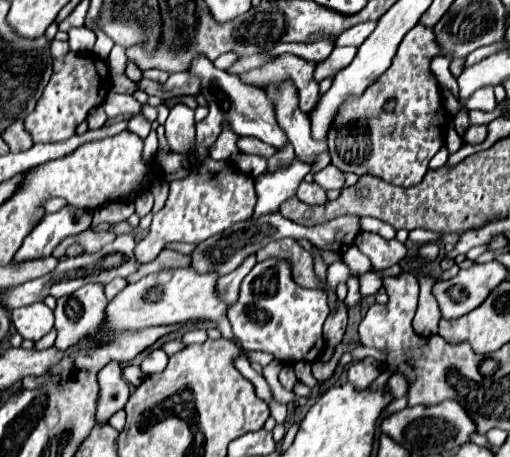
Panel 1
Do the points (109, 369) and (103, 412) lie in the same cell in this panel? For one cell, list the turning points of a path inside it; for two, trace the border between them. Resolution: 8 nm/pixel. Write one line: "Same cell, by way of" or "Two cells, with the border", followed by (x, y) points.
Same cell, by way of (106, 391)

